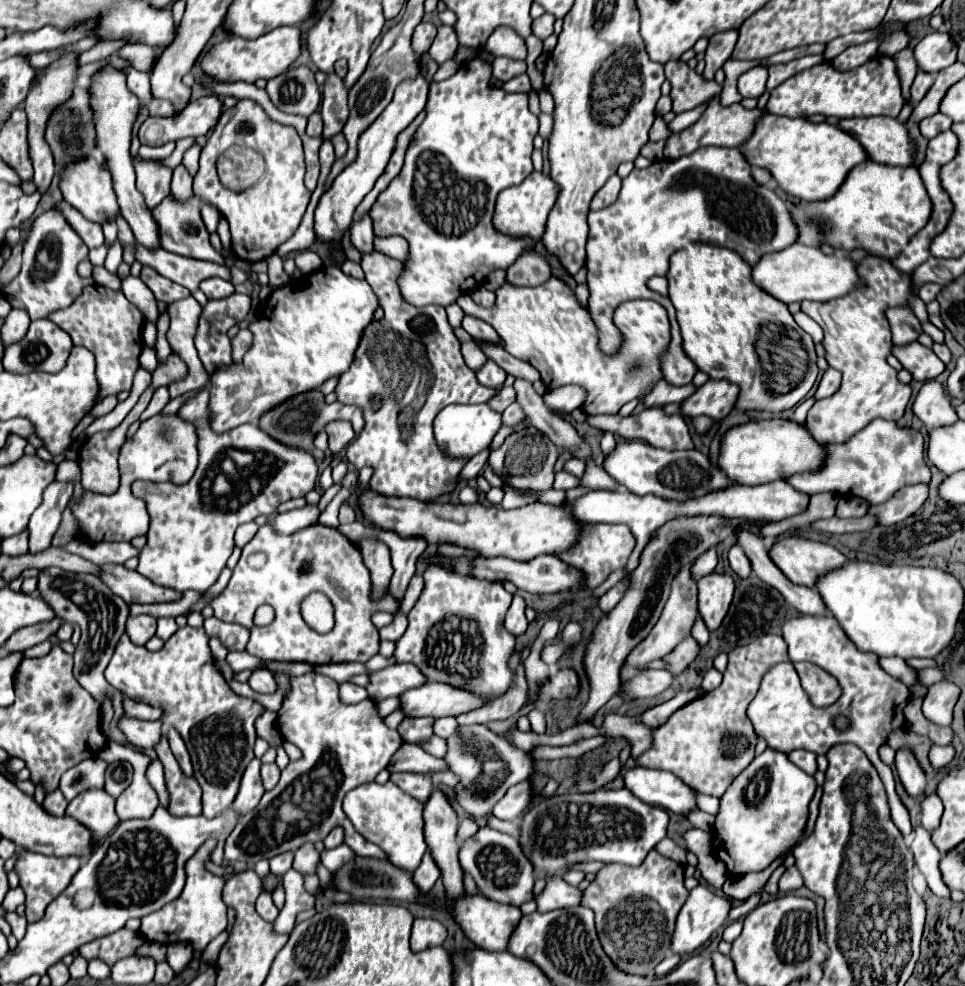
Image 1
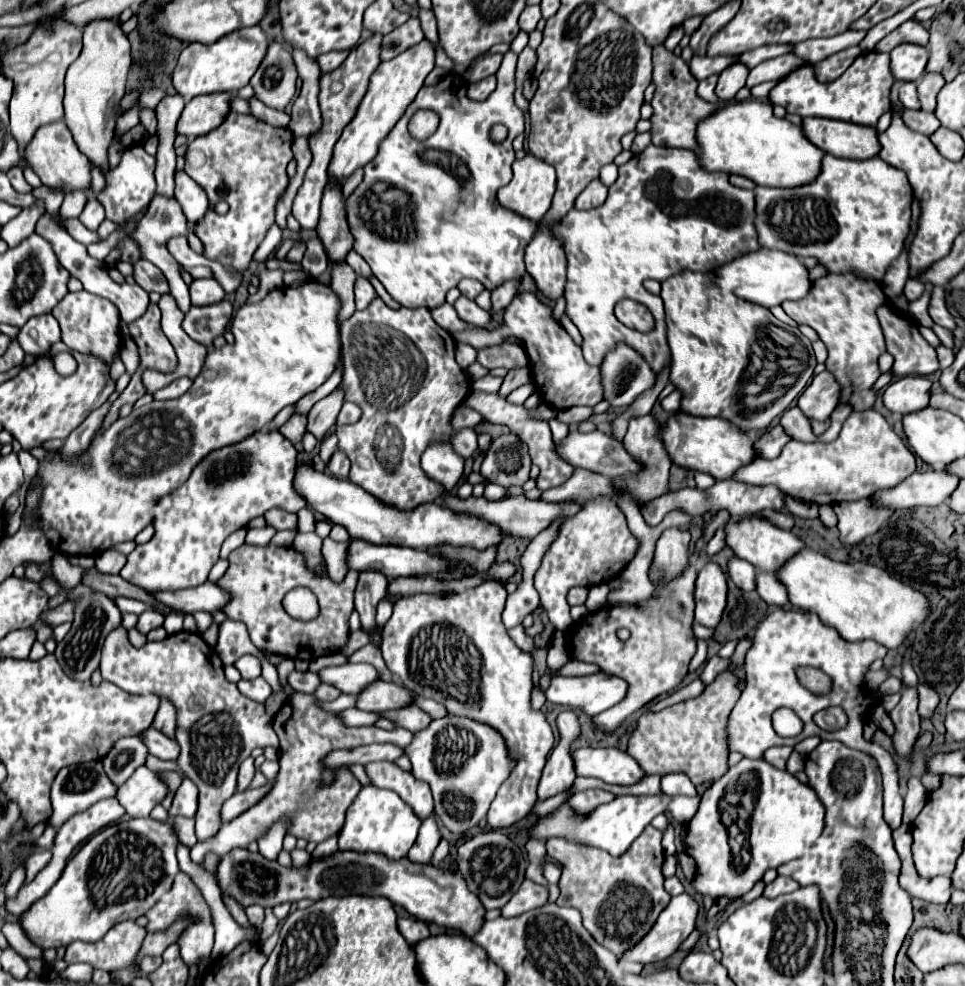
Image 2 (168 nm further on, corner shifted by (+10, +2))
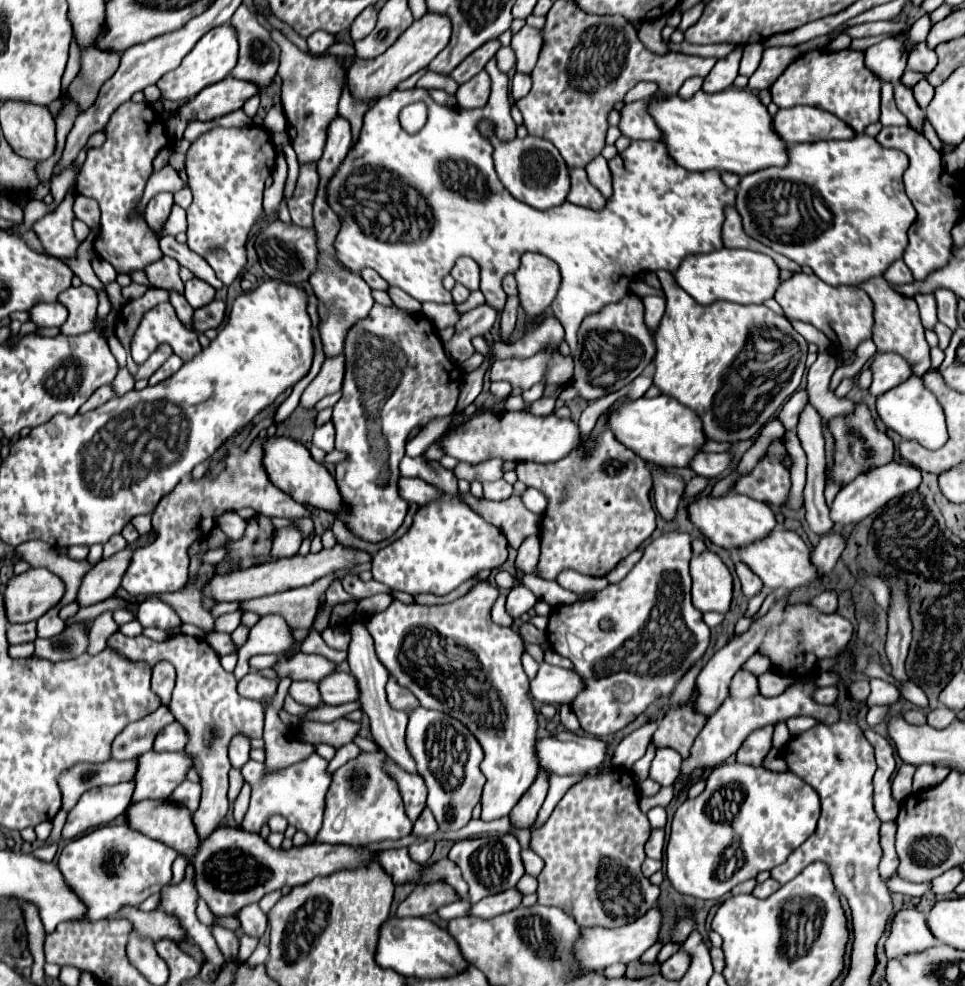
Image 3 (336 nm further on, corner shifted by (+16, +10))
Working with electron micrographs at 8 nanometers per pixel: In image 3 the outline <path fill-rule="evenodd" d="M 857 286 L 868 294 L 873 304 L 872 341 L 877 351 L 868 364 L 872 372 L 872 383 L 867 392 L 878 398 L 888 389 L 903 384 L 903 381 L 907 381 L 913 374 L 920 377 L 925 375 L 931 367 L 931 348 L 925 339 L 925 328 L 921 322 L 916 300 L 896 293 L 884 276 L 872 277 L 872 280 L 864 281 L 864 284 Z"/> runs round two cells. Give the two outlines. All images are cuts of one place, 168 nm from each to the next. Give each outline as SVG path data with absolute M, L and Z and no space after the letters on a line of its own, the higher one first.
M884 276L872 277L872 280L864 281L857 285L873 304L874 325L872 328L872 341L880 352L893 352L910 365L912 373L922 377L931 367L930 347L925 339L925 328L922 325L919 307L911 297L903 297L894 291L892 284L888 283Z
M876 351L868 364L872 372L872 383L867 391L878 398L888 389L896 388L912 376L910 365L904 357L893 352Z

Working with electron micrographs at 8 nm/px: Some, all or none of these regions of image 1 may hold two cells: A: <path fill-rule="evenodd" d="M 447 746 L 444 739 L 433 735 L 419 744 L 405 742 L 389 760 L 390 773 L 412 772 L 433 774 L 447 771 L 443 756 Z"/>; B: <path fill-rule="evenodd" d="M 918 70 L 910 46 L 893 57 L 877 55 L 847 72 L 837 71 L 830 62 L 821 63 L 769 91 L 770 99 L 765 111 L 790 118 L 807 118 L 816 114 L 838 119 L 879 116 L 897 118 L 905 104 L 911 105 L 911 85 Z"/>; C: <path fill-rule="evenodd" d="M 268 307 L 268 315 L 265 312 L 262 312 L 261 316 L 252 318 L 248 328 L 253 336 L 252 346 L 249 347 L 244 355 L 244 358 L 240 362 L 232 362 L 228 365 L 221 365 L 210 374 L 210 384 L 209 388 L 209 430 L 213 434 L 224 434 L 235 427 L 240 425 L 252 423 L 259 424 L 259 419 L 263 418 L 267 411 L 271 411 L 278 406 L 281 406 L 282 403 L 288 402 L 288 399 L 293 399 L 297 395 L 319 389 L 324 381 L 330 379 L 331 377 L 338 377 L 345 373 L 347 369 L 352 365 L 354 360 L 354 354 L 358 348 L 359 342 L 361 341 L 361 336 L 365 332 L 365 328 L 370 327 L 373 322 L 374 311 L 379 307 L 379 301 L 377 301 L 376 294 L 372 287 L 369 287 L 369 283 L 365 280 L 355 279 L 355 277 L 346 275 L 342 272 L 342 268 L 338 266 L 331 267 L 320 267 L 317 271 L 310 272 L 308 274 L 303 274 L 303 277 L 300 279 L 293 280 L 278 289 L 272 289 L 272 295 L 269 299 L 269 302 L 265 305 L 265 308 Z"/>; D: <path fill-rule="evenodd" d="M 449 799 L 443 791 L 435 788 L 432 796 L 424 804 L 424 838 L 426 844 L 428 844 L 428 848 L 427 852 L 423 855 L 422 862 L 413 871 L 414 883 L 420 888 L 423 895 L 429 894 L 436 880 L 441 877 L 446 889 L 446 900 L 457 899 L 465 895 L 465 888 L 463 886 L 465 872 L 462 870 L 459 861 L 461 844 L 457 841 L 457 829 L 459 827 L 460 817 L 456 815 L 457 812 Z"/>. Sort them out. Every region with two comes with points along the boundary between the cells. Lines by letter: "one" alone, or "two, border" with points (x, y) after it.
A: two, border (418, 745), (428, 753), (442, 758)
B: two, border (893, 57), (901, 97), (905, 103)
C: one
D: two, border (427, 850), (435, 861), (441, 876)

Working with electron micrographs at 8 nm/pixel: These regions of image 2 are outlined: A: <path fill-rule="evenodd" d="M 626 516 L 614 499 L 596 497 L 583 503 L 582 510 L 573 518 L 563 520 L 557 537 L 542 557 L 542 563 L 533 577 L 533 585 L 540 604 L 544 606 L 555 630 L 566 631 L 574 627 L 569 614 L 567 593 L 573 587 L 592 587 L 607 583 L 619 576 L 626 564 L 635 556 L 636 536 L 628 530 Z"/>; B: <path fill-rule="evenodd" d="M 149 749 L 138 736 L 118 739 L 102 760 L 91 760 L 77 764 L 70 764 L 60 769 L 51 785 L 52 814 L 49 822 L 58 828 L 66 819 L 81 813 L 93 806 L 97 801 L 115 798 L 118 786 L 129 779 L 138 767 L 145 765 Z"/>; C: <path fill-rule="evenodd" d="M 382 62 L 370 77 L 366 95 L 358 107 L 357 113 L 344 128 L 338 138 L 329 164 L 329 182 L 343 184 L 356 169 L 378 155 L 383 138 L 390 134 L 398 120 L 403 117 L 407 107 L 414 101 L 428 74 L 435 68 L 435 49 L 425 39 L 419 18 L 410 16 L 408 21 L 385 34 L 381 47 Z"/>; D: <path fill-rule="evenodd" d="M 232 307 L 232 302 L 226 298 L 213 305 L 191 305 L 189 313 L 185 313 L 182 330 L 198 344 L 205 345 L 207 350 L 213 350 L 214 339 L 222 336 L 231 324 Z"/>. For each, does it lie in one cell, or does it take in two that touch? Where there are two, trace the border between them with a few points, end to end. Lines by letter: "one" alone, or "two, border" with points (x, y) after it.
A: one
B: two, border (101, 760), (105, 774), (117, 786)
C: two, border (424, 39), (406, 48), (396, 56), (382, 61)
D: one

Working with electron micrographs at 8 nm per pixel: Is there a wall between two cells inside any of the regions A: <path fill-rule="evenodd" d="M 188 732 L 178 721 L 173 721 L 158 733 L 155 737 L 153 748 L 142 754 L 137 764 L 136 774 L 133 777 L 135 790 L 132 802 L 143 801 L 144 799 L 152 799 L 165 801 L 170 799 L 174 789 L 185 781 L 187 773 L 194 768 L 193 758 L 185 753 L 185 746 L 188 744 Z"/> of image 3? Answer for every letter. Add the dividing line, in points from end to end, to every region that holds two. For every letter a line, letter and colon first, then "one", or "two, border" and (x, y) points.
A: two, border (153, 747), (157, 751), (183, 750)

